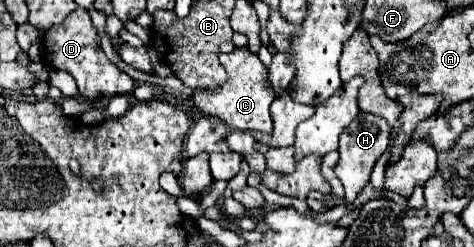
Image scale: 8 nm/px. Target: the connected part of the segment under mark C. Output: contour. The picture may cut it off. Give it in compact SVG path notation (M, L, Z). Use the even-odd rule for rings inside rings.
M236 48L234 52L220 54L220 64L224 66L228 80L218 86L218 90L194 90L194 106L208 118L216 118L234 130L260 130L264 134L272 132L270 104L274 100L272 86L268 84L268 70L262 66L258 56L250 54L246 48Z

